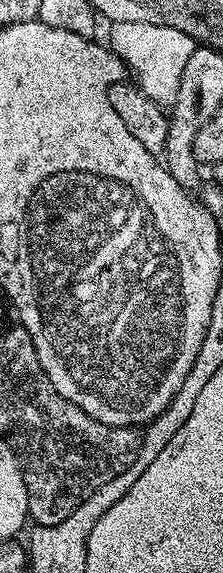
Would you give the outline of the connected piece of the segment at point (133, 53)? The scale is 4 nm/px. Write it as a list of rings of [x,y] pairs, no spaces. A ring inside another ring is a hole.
[[[114,23],[111,29],[109,49],[127,67],[134,85],[139,87],[149,100],[160,104],[170,104],[181,88],[181,72],[185,72],[185,60],[193,56],[197,45],[194,38],[177,32],[177,28],[165,28],[161,24],[121,24]]]

